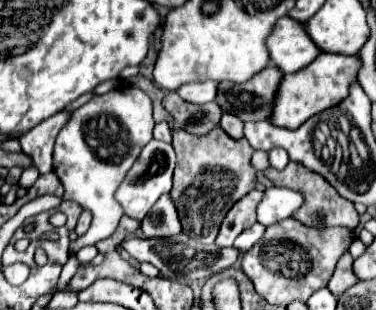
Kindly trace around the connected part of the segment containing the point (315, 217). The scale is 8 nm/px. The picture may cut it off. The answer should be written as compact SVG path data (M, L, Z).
M288 162L288 166L284 170L276 170L276 168L266 168L264 176L268 180L272 180L274 186L284 186L290 190L296 190L304 196L306 204L294 214L294 218L298 218L304 224L312 224L312 226L346 226L346 228L356 228L358 226L358 212L354 210L354 204L348 202L346 198L342 198L340 194L336 194L336 190L332 190L332 186L328 184L328 180L324 180L320 174L306 170L300 162Z

